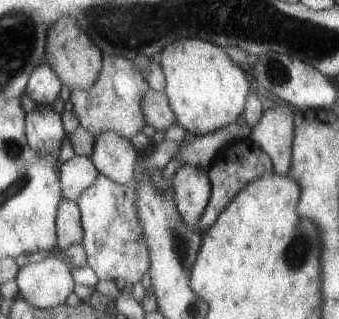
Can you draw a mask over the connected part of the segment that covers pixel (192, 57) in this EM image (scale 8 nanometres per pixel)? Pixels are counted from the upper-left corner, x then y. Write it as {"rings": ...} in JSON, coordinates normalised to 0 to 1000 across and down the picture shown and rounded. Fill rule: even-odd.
{"rings":[[[578,113],[519,132],[484,163],[475,182],[499,254],[493,301],[522,361],[522,386],[543,398],[555,417],[563,414],[584,433],[646,414],[676,401],[678,392],[693,392],[702,370],[720,367],[729,354],[735,310],[752,295],[752,282],[732,251],[732,232],[670,169],[664,150]]]}

